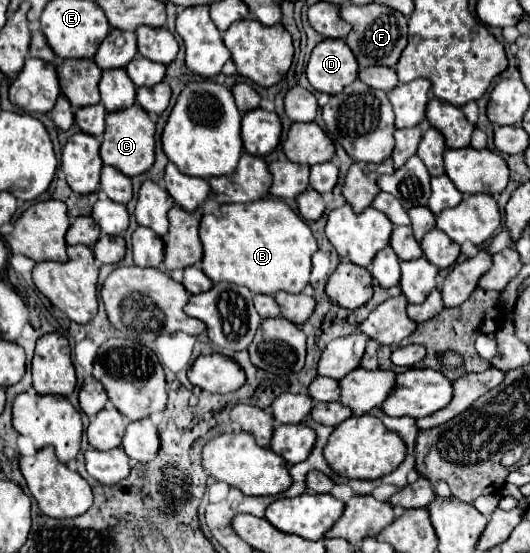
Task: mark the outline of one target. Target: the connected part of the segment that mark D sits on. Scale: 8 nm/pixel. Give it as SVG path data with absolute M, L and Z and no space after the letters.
M328 38L312 50L306 76L314 90L338 94L358 78L358 62L346 40Z

